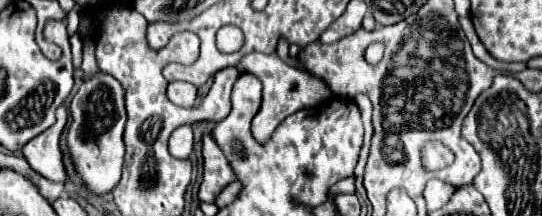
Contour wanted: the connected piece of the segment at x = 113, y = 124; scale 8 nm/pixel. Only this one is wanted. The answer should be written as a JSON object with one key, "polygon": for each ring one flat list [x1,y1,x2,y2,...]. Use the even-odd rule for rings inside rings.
{"polygon":[[96,71,92,77,86,77,84,83,80,85,78,93,72,99,70,113,72,113,72,125,68,129,70,155,86,187,100,197,106,191,112,191,122,175,124,161,122,133,126,123,124,87,112,75]]}

